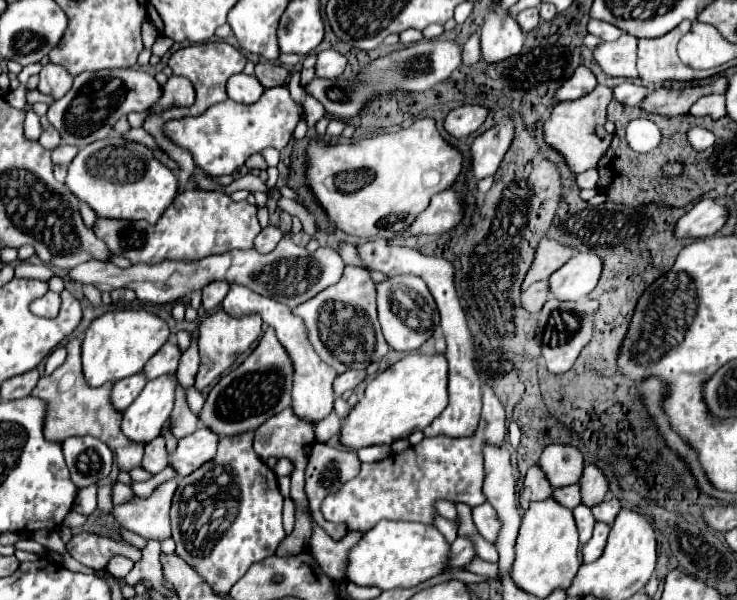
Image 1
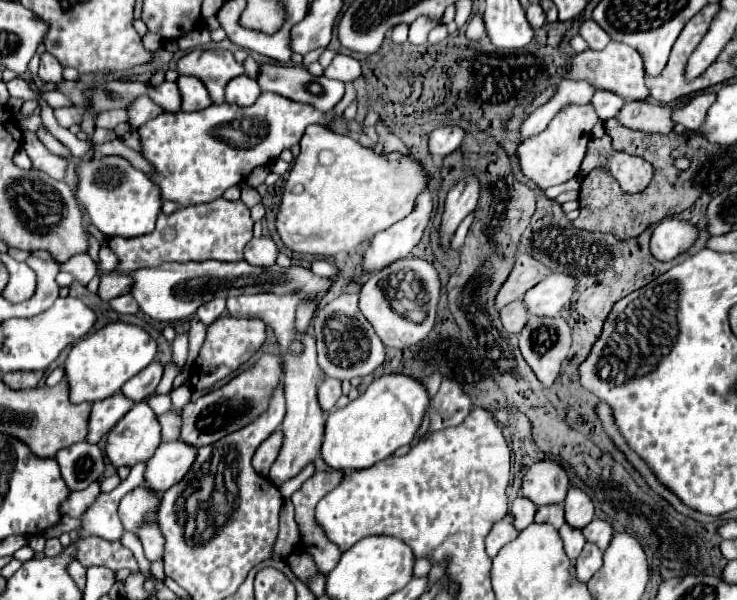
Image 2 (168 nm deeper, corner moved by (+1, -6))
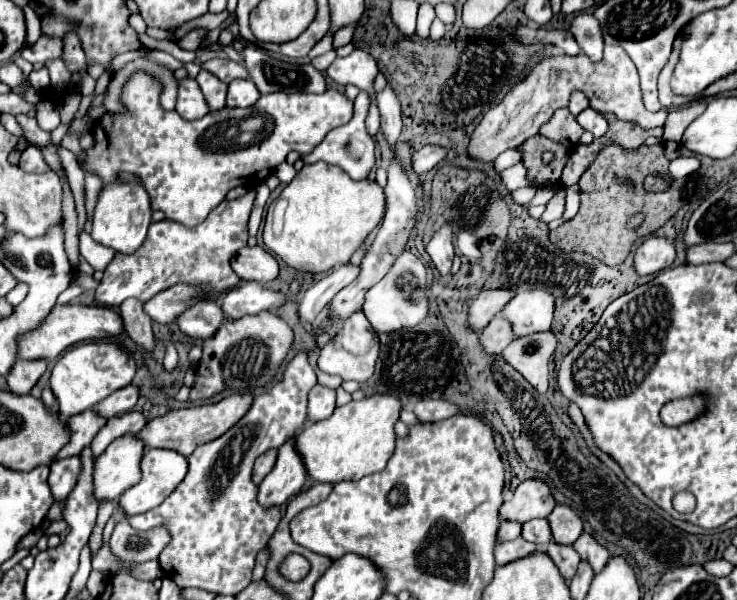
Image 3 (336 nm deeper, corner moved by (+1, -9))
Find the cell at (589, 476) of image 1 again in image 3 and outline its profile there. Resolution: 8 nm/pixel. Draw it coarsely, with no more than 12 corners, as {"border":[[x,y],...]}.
{"border":[[556,506],[548,524],[556,544],[574,544],[582,518],[568,506]]}

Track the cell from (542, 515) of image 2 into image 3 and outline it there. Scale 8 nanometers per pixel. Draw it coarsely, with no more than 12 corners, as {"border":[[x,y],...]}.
{"border":[[548,520],[524,522],[520,536],[546,546],[552,540]]}

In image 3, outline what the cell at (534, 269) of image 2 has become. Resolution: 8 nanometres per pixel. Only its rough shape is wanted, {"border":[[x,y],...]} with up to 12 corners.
{"border":[[510,290],[480,292],[468,328],[482,330],[512,298]]}

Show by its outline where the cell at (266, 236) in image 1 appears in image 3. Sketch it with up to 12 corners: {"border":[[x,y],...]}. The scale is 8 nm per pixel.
{"border":[[262,246],[230,260],[240,280],[266,284],[278,276],[276,258]]}

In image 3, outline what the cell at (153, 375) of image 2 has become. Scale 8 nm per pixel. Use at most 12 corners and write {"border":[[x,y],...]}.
{"border":[[124,386],[92,410],[112,418],[134,408],[138,388]]}

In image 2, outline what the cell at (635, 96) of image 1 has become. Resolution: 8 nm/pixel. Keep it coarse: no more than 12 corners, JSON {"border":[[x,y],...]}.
{"border":[[598,89],[592,105],[600,119],[620,113],[624,99],[612,91]]}

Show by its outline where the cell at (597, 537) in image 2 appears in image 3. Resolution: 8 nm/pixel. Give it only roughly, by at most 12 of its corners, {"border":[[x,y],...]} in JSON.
{"border":[[590,534],[572,546],[598,574],[610,560],[608,550]]}

